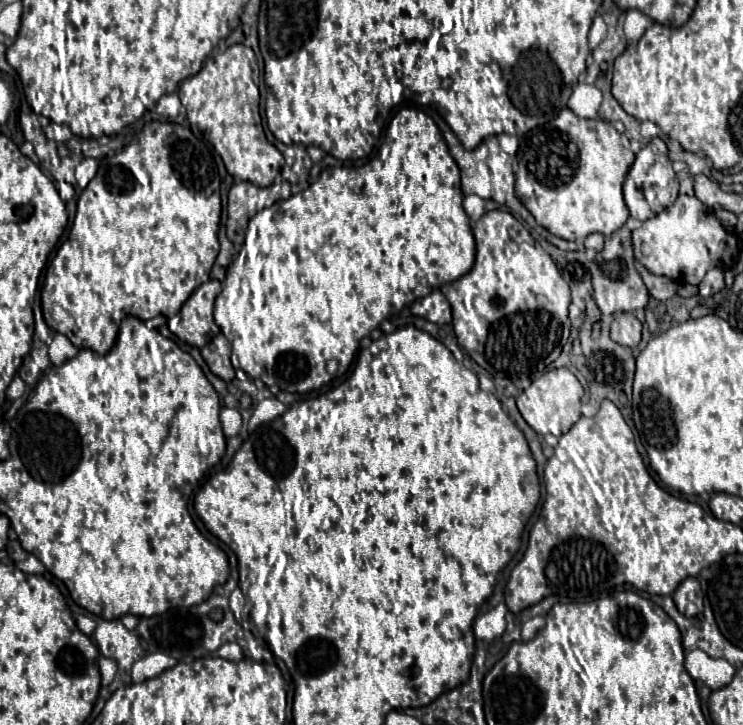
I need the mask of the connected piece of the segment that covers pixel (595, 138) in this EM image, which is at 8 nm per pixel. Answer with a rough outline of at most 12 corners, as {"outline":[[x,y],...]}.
{"outline":[[564,108],[520,138],[516,196],[564,240],[628,220],[636,158]]}

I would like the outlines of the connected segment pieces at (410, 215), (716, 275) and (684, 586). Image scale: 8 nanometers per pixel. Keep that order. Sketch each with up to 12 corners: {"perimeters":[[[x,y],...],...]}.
{"perimeters":[[[434,120],[256,212],[216,298],[232,366],[306,394],[464,276]],[[712,268],[700,284],[702,296],[724,290],[724,270]],[[686,578],[672,594],[684,616],[703,610],[696,578]]]}

